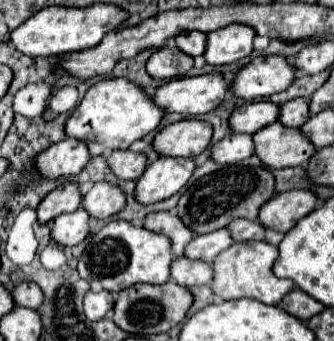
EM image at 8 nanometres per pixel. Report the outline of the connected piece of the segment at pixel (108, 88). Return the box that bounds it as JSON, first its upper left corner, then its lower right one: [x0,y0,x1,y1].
[65,77,165,157]

